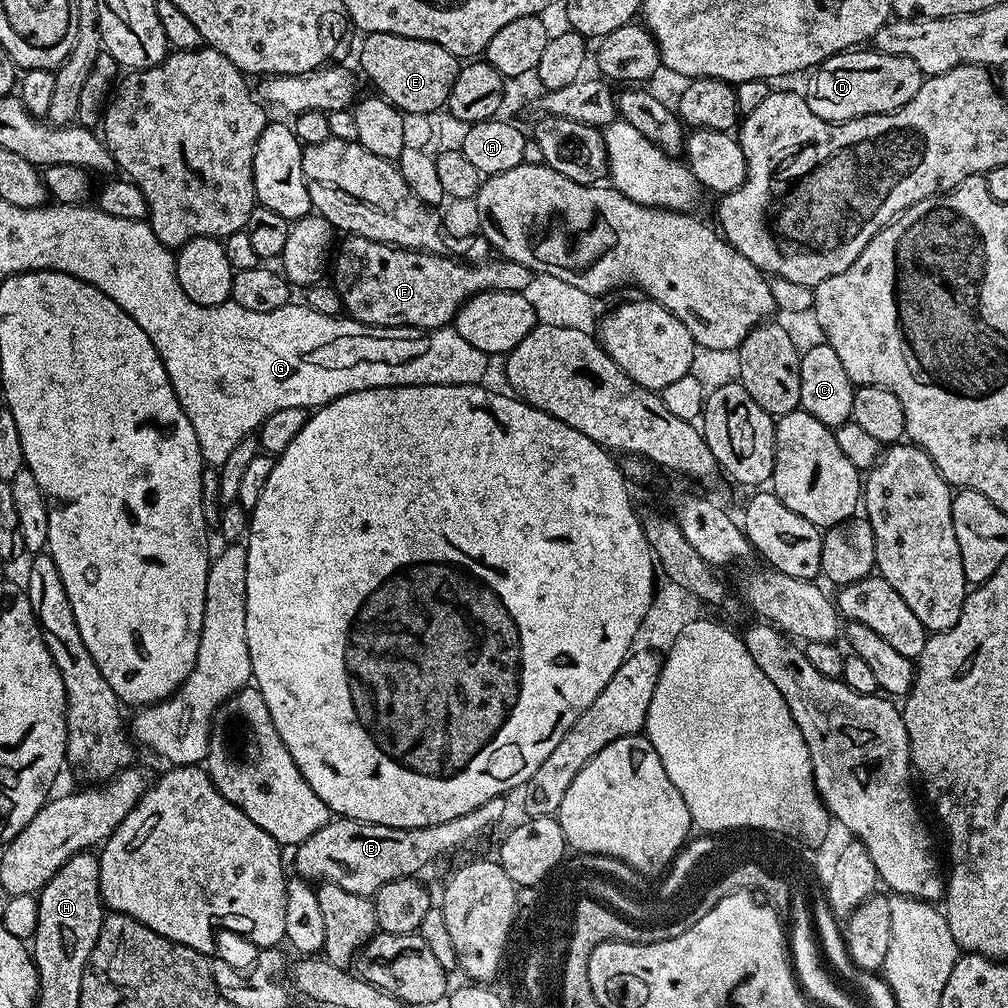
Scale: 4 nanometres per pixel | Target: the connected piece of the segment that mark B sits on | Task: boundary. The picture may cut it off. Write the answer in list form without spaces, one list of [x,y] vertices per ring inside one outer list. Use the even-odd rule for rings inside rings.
[[[502,796],[490,798],[490,802],[482,802],[482,806],[470,810],[470,814],[462,814],[458,818],[450,818],[450,822],[425,828],[395,828],[371,824],[365,820],[329,819],[328,824],[318,830],[318,834],[310,834],[310,838],[306,838],[306,842],[295,849],[295,875],[309,882],[337,884],[342,886],[342,890],[350,890],[350,894],[372,898],[386,883],[419,877],[419,872],[427,864],[470,843],[475,836],[503,818],[508,802]]]

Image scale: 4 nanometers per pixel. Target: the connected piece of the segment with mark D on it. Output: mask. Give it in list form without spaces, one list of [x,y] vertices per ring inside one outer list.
[[[856,50],[840,52],[815,69],[816,77],[808,84],[806,99],[810,110],[814,110],[818,118],[839,122],[853,120],[859,116],[873,116],[879,112],[893,112],[895,108],[910,102],[910,98],[914,98],[914,94],[918,94],[918,90],[924,84],[926,79],[924,73],[918,70],[918,66],[914,66],[914,62],[910,62],[910,58],[876,54],[873,55],[873,60],[860,60],[858,53],[859,51]]]

